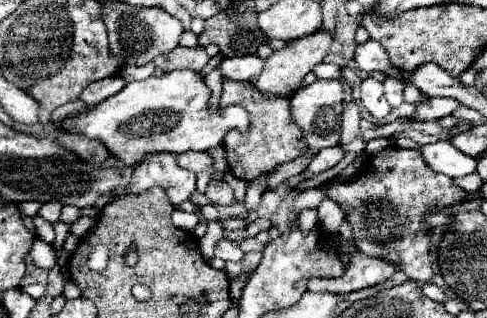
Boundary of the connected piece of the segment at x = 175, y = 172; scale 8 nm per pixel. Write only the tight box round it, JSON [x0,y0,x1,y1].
[126,155,196,207]

